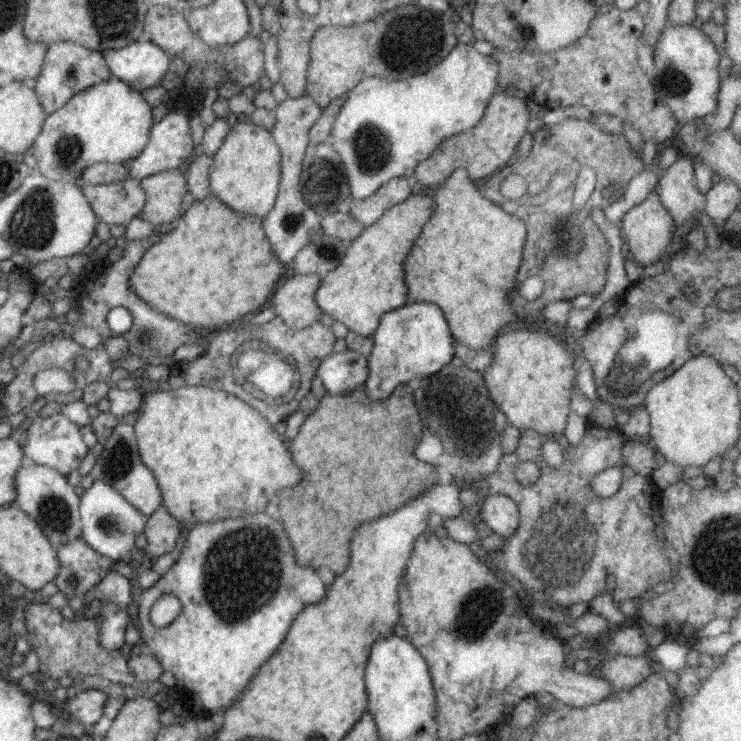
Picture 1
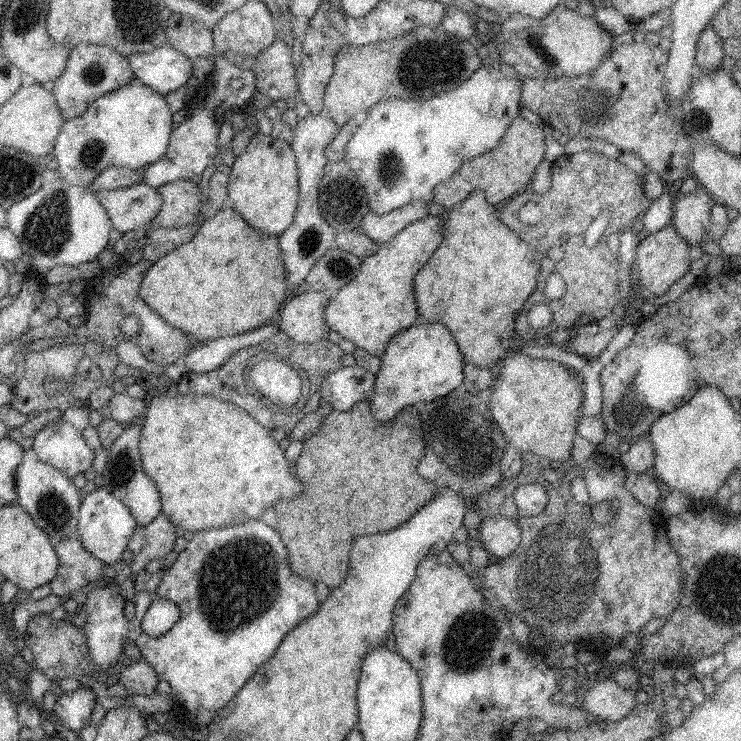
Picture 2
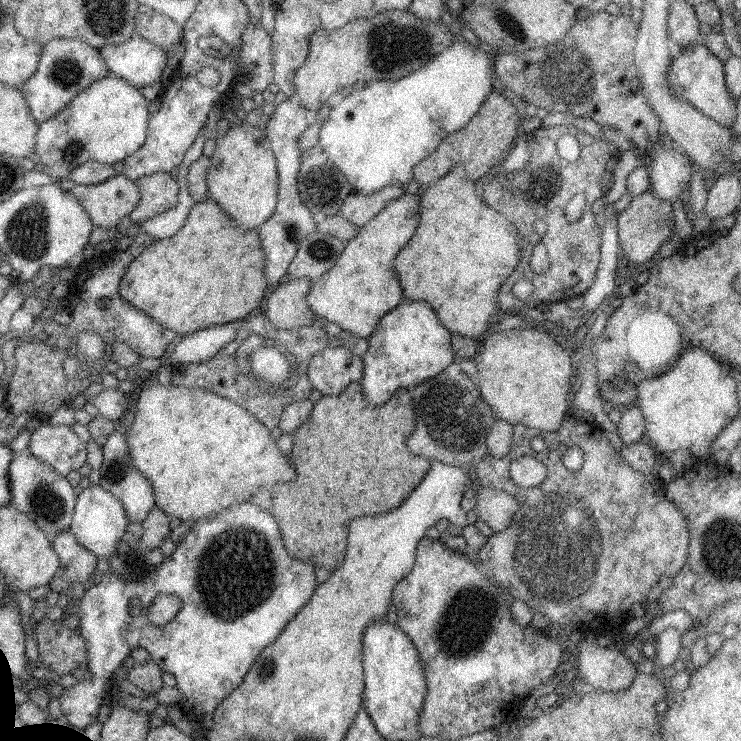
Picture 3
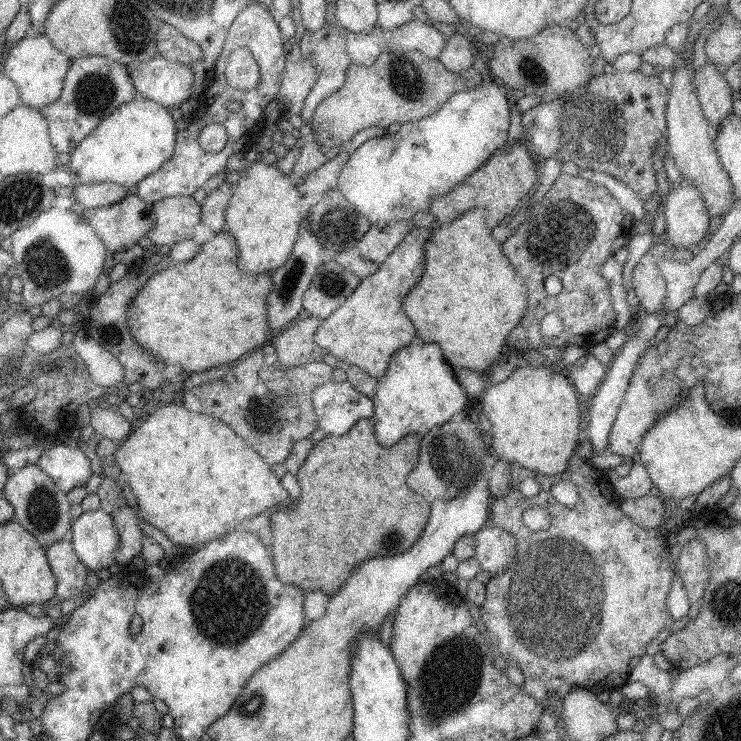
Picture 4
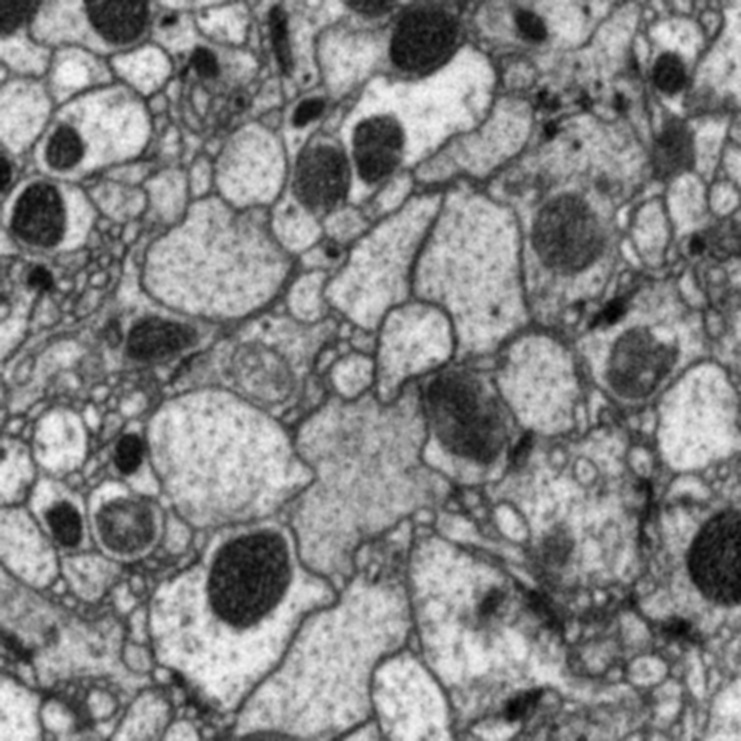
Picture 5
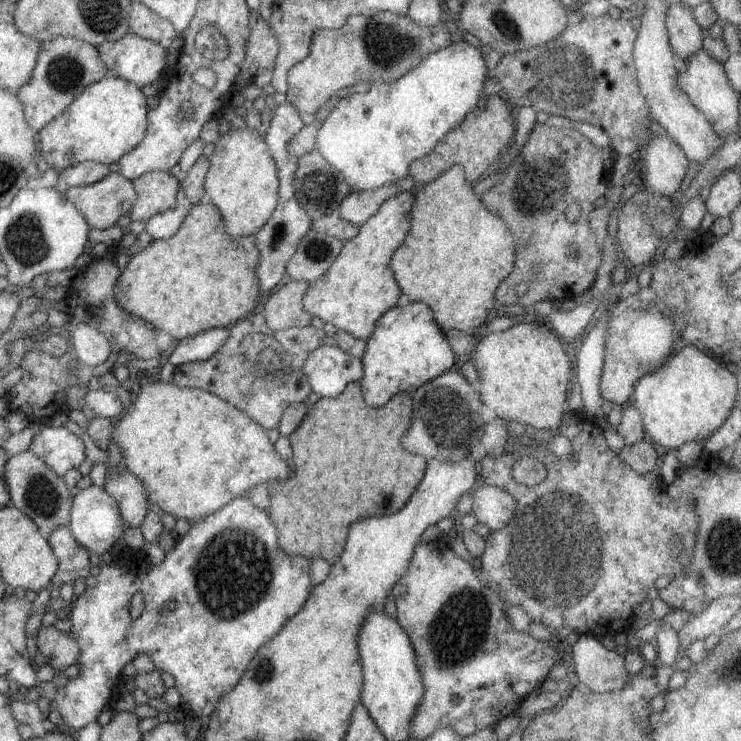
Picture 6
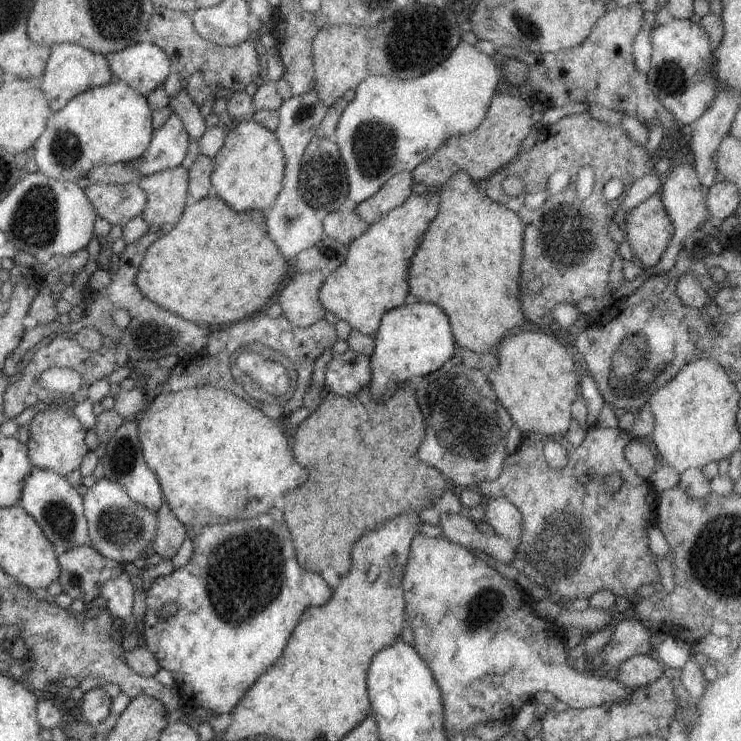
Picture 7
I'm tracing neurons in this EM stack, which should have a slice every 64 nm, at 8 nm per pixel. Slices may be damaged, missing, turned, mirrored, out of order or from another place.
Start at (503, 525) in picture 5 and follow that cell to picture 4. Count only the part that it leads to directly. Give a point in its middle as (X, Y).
(495, 549)

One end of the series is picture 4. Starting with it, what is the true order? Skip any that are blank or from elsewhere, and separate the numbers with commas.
4, 6, 3, 2, 1, 7, 5

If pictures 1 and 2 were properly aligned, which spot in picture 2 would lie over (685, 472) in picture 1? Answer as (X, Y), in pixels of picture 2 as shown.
(689, 506)

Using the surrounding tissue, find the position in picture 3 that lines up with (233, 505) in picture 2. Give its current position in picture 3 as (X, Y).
(230, 494)

